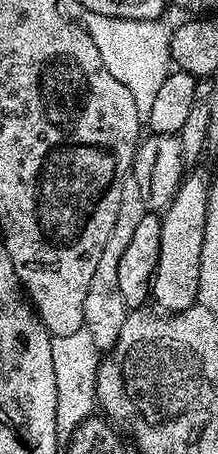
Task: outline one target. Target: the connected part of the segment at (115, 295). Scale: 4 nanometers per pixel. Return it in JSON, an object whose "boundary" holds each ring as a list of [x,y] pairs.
{"boundary":[[[127,175],[121,189],[121,209],[117,209],[113,233],[109,233],[109,241],[105,241],[105,249],[97,261],[97,270],[89,280],[89,293],[85,293],[83,306],[83,325],[89,329],[89,333],[93,333],[93,341],[98,345],[100,352],[110,352],[121,333],[121,325],[125,325],[129,309],[125,305],[125,297],[121,297],[121,288],[117,282],[117,264],[121,262],[129,241],[133,241],[133,233],[137,230],[141,217],[148,213],[145,201],[141,198],[141,188],[137,185],[134,175]]]}

